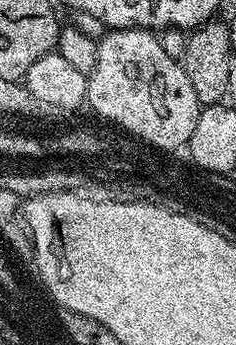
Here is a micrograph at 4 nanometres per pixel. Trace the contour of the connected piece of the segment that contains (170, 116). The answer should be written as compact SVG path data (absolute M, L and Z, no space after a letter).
M115 27L105 32L106 36L103 39L97 40L98 48L96 49L96 65L91 69L90 74L86 76L86 90L89 91L90 97L93 99L95 107L97 107L100 117L109 120L118 120L124 123L130 130L138 132L139 135L144 135L147 139L151 139L154 143L159 143L163 146L173 146L185 140L190 142L192 137L192 129L196 129L196 121L198 120L198 112L200 104L196 97L196 92L192 90L192 81L188 81L188 73L181 65L177 58L174 59L166 52L166 47L157 39L153 30L145 27Z

